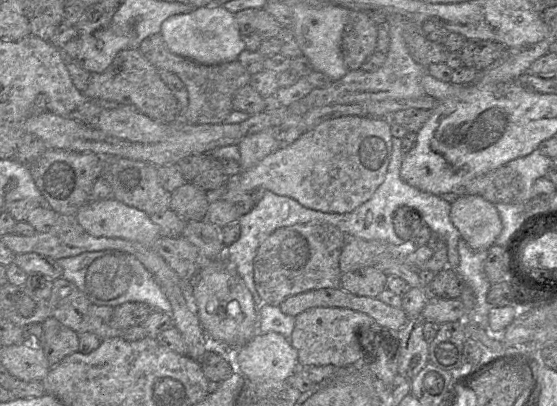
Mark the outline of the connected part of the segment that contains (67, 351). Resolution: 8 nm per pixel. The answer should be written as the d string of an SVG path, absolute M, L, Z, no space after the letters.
M50 316L43 323L43 352L50 368L77 352L79 335Z

